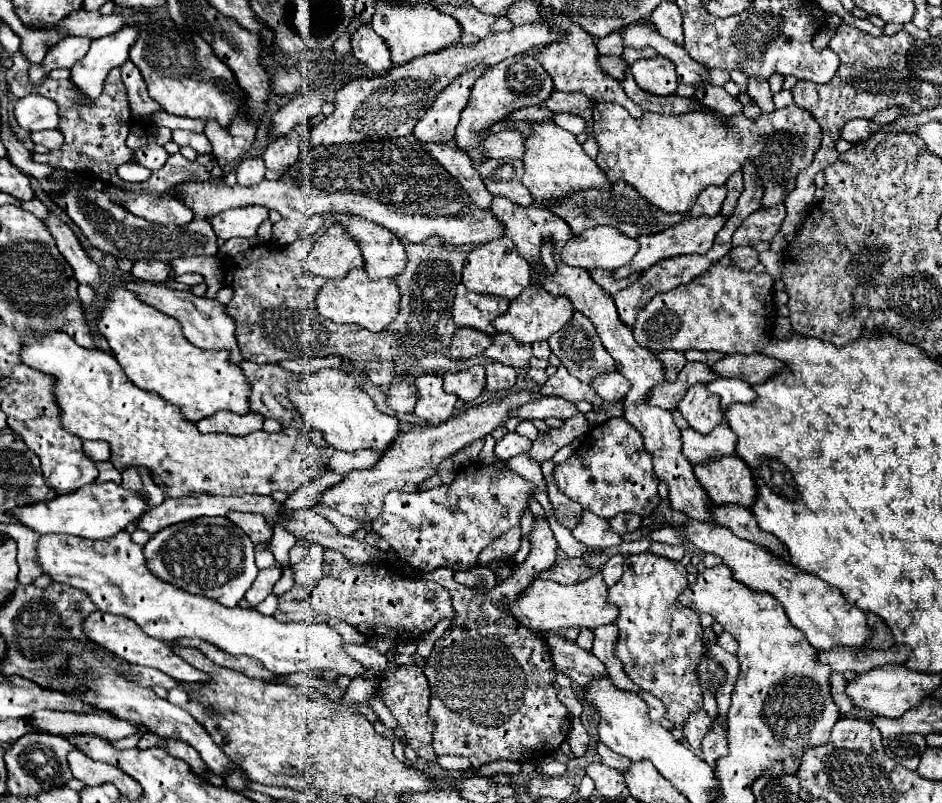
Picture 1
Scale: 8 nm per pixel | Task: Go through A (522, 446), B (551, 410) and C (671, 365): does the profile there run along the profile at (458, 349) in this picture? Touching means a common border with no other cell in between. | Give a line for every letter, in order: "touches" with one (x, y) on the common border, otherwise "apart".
A: apart
B: apart
C: apart

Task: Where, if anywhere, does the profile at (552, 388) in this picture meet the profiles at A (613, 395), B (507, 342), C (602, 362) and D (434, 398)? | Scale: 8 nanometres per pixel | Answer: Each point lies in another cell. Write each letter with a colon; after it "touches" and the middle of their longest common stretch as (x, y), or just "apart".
A: touches (598, 394)
B: apart
C: touches (575, 376)
D: apart

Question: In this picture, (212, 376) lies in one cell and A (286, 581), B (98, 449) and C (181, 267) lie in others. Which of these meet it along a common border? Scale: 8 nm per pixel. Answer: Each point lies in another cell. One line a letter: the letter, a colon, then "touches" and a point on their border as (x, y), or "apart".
A: apart
B: apart
C: apart

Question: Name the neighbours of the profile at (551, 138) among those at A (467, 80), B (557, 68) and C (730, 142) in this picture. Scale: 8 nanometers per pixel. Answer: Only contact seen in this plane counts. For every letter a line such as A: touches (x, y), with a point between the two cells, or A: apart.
A: apart
B: apart
C: touches (603, 172)

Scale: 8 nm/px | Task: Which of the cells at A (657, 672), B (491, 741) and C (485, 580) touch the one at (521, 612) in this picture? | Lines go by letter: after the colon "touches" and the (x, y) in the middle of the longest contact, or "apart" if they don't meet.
A: touches (613, 604)
B: touches (515, 617)
C: apart

